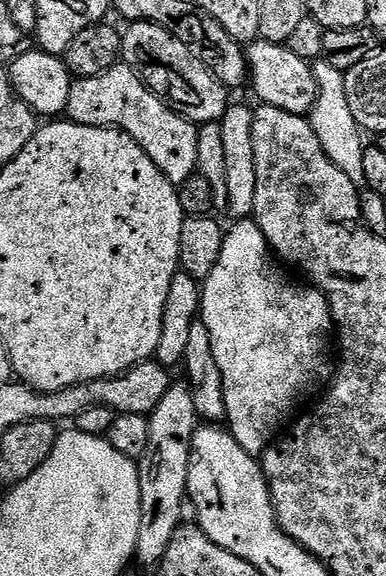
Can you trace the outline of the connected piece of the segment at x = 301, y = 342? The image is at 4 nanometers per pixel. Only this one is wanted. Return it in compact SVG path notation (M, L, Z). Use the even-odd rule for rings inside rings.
M239 219L234 222L235 226L231 230L227 229L223 237L223 246L220 249L219 258L216 265L207 275L206 280L201 285L201 320L205 327L209 329L209 339L212 340L213 357L217 367L220 369L224 385L224 403L227 408L225 425L232 437L244 451L252 455L262 455L262 453L273 444L280 436L281 430L292 420L291 408L299 401L299 396L303 399L309 398L311 385L315 381L320 381L323 373L327 373L327 361L323 361L323 337L327 337L327 303L326 295L319 297L319 293L307 293L307 289L295 286L289 279L286 272L279 270L273 250L267 244L265 235L261 227L253 219Z

